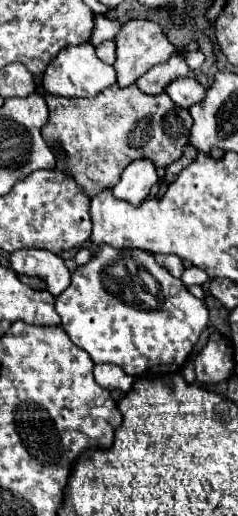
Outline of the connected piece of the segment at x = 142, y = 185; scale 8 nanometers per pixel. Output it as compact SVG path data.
M147 158L135 160L123 170L119 184L113 188L113 194L119 200L141 204L147 198L151 186L157 182L159 182L159 176L153 162Z

